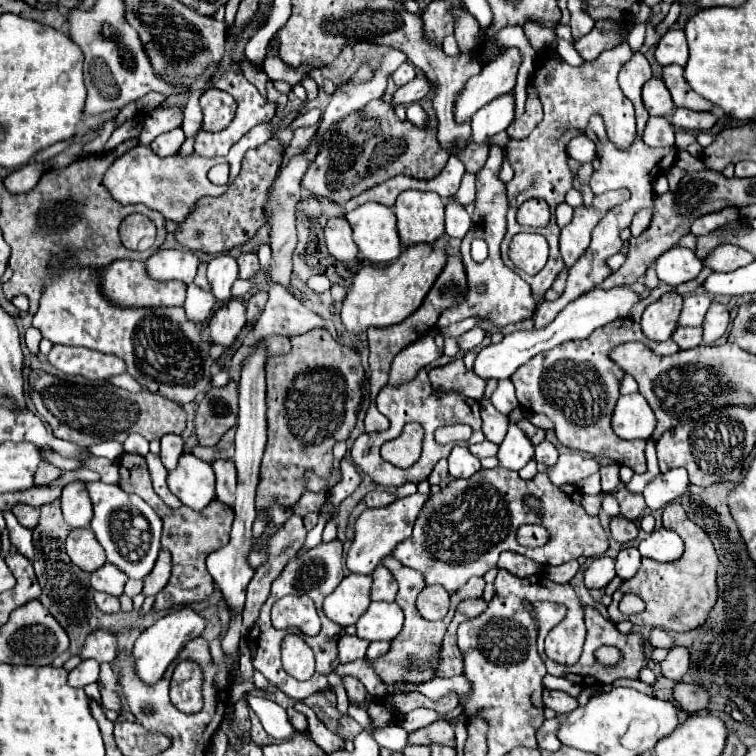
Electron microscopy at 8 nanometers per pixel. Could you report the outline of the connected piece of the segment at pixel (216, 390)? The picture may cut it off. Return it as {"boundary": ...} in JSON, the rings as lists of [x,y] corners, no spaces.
{"boundary":[[[238,383],[212,387],[200,401],[196,411],[196,437],[200,445],[214,447],[220,437],[236,425],[238,417]]]}

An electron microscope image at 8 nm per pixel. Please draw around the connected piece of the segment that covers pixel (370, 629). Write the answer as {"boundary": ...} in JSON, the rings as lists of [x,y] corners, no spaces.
{"boundary":[[[370,603],[358,619],[358,637],[368,641],[392,641],[402,629],[402,609],[396,603]]]}

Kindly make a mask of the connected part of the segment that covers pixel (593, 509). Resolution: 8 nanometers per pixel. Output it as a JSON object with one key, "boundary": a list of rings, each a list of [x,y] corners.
{"boundary":[[[600,493],[600,495],[594,495],[594,497],[590,497],[590,495],[584,495],[582,497],[582,505],[584,505],[584,509],[588,511],[588,513],[598,513],[598,507],[600,507],[600,503],[602,503],[602,499],[604,499],[604,493]]]}

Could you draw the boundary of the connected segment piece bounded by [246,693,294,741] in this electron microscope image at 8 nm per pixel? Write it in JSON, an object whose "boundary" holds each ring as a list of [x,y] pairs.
{"boundary":[[[250,693],[246,695],[246,703],[260,717],[265,731],[274,739],[284,741],[294,735],[294,727],[290,725],[288,715],[280,705],[276,705],[274,701],[268,701],[266,697],[256,697]]]}

